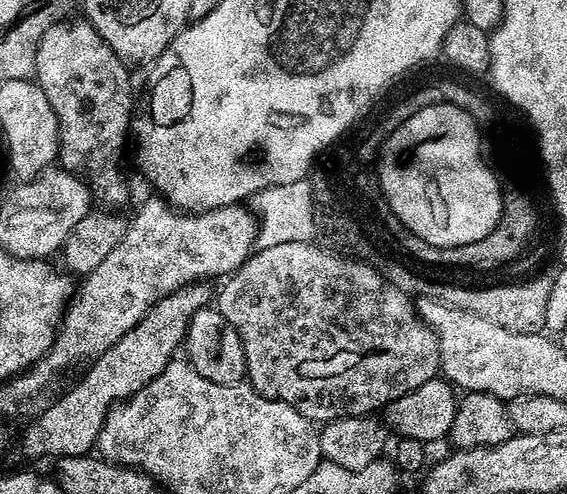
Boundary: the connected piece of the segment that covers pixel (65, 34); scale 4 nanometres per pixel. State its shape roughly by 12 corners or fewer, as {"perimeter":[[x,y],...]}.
{"perimeter":[[87,19],[52,25],[35,81],[59,165],[105,207],[134,118],[123,59]]}

